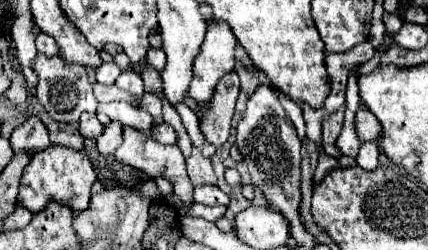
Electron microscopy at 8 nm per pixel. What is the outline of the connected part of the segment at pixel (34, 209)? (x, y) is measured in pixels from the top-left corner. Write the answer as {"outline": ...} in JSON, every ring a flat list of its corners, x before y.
{"outline":[[50,145,44,151,38,151,28,167,24,169,24,175,20,179,20,193,16,203,24,209,28,209,30,213,38,213,46,207,46,203,56,201,62,203,64,207,70,207,74,213,80,213,84,209,88,209,88,201,90,201,90,189,96,181,96,173,92,169,90,159,80,153,74,151,70,147,60,147,60,145]]}

